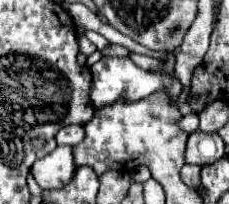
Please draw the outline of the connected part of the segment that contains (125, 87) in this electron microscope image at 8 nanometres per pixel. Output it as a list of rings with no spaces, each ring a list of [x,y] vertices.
[[[101,57],[93,67],[91,67],[91,75],[93,75],[93,83],[91,83],[91,91],[89,91],[89,103],[95,107],[95,109],[101,109],[105,105],[111,105],[115,103],[121,95],[129,97],[129,101],[139,101],[147,95],[151,95],[153,91],[157,91],[159,87],[167,87],[171,97],[173,97],[173,103],[181,109],[183,115],[189,115],[193,113],[191,107],[189,107],[189,101],[187,103],[179,103],[179,93],[181,93],[181,83],[177,77],[169,77],[169,75],[159,75],[159,73],[149,73],[149,71],[143,71],[139,69],[129,57]]]

